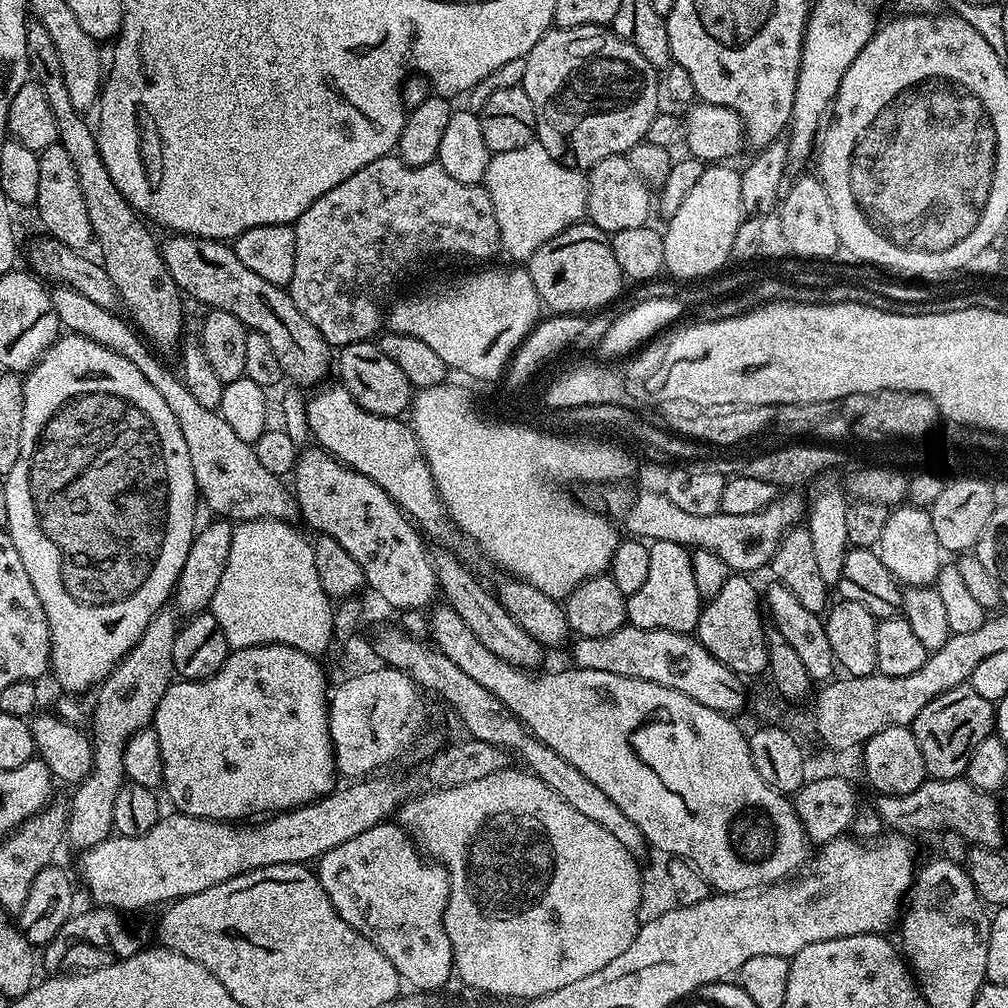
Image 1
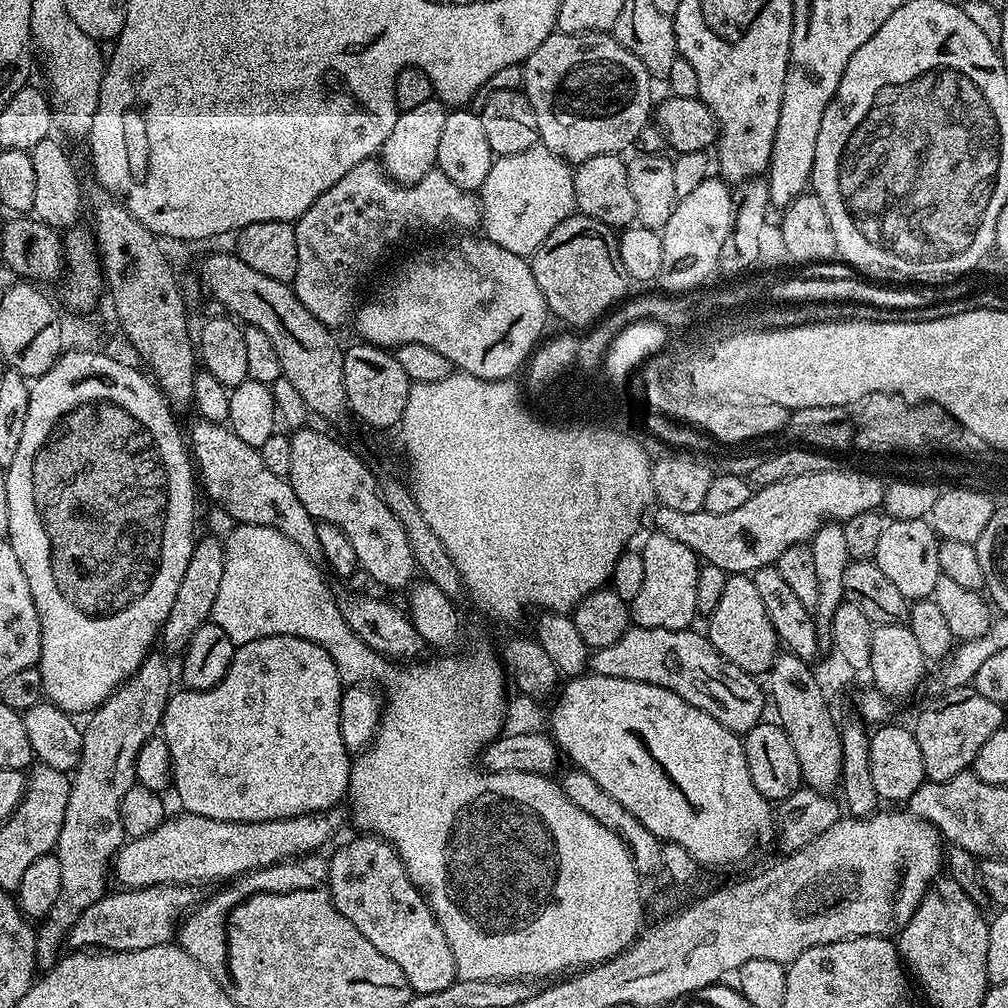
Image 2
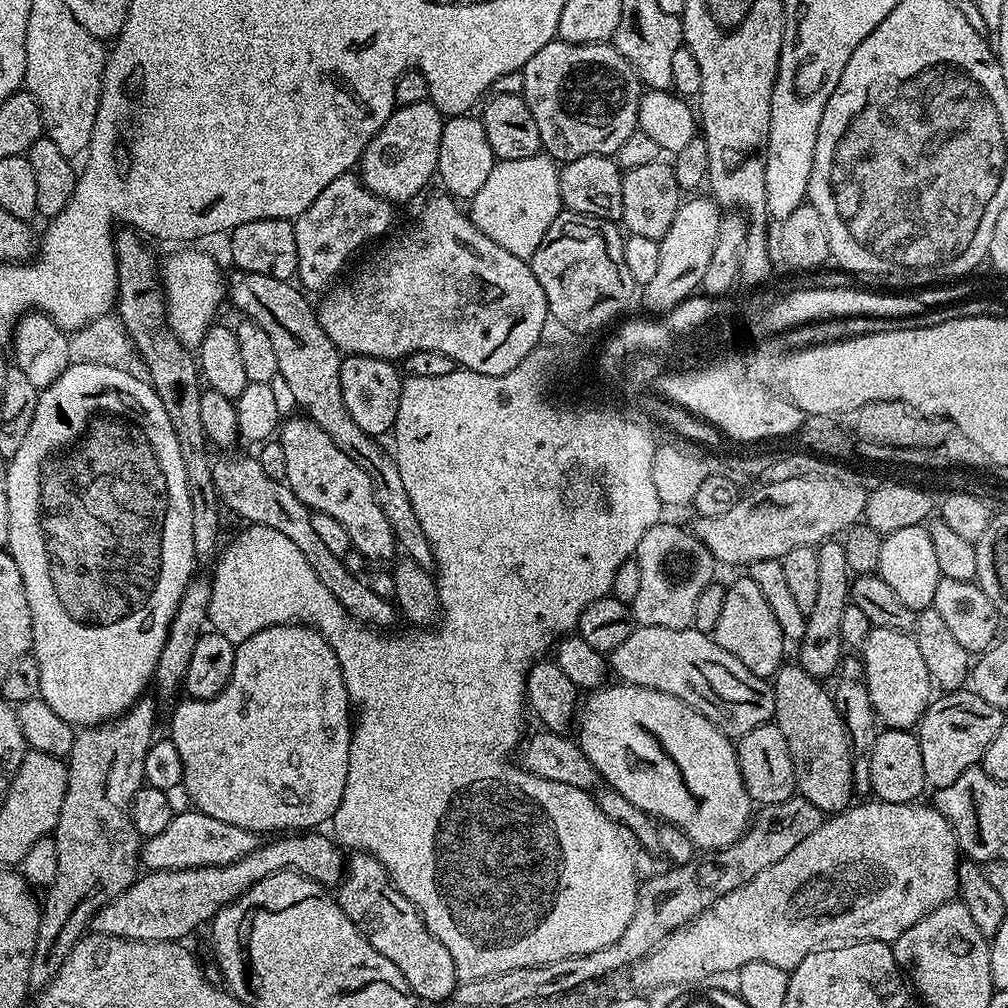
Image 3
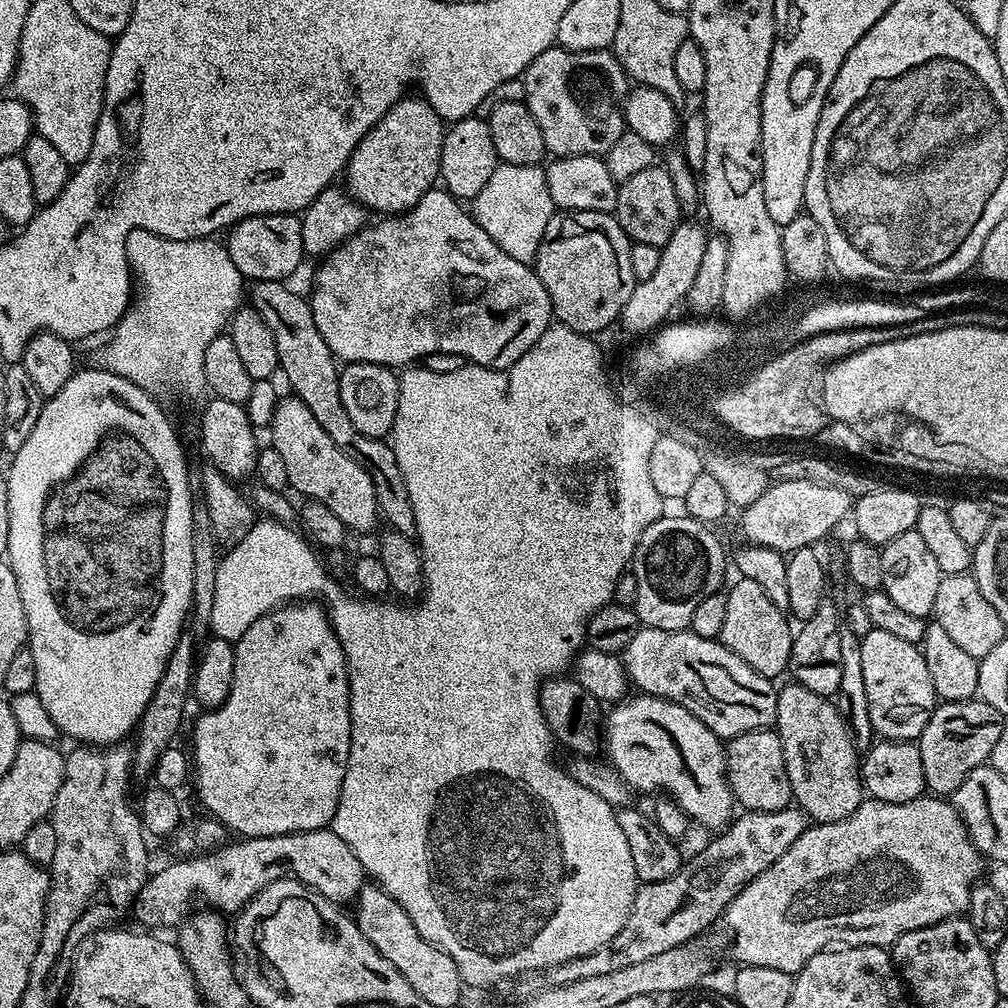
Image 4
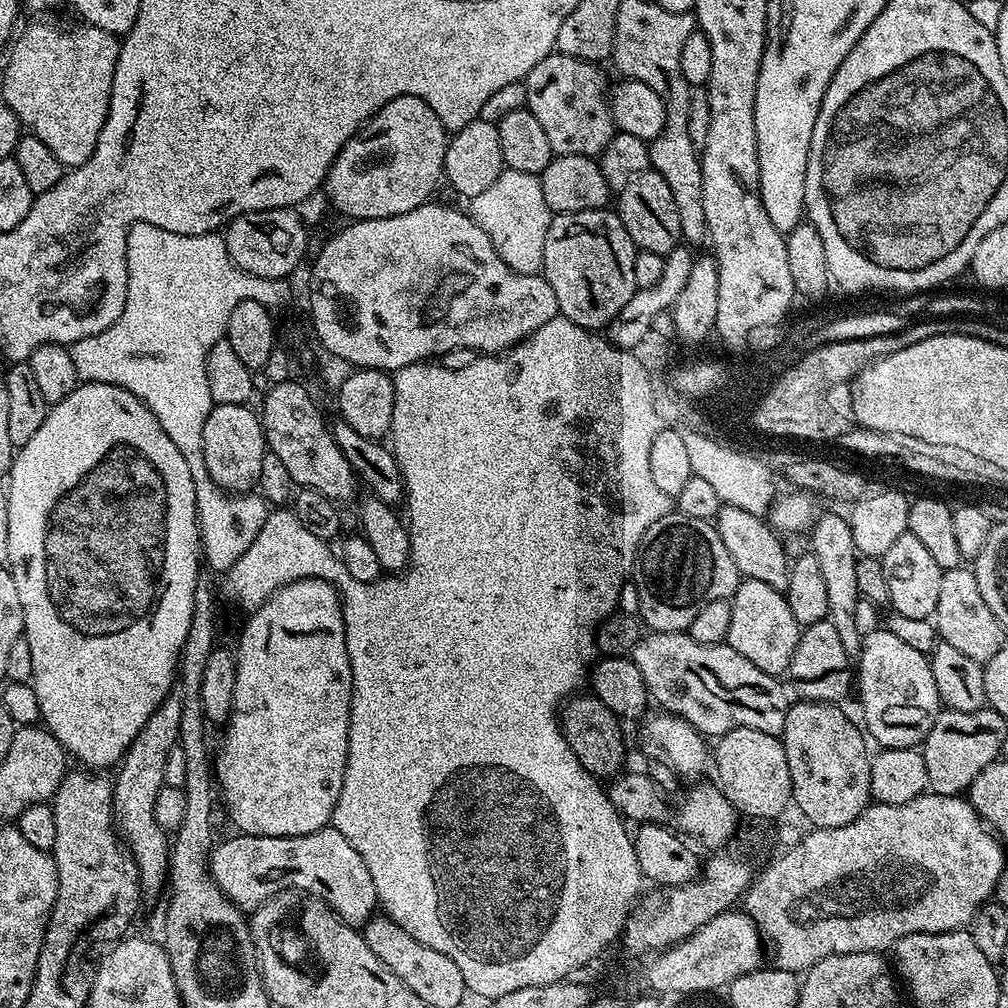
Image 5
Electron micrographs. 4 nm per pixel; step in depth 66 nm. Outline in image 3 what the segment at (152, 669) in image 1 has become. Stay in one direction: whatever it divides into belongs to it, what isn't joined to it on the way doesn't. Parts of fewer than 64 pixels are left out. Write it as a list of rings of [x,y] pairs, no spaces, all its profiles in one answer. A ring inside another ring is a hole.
[[[145,694],[132,704],[122,715],[116,717],[115,720],[107,720],[105,724],[98,724],[90,728],[82,728],[76,732],[76,737],[72,743],[70,754],[66,758],[68,766],[68,781],[66,782],[66,798],[62,798],[62,814],[58,814],[58,826],[54,833],[54,839],[58,846],[58,874],[54,874],[54,882],[49,884],[46,889],[46,895],[43,897],[42,907],[40,910],[40,925],[38,926],[38,942],[34,946],[34,958],[30,962],[30,978],[29,985],[33,989],[39,990],[44,985],[49,984],[58,974],[58,970],[62,966],[62,962],[66,962],[66,954],[70,954],[70,950],[75,946],[77,940],[85,935],[86,929],[91,925],[92,916],[99,908],[104,908],[113,900],[118,898],[118,894],[122,894],[132,883],[138,878],[136,872],[136,864],[138,868],[138,857],[142,852],[142,837],[134,830],[134,822],[128,813],[128,803],[134,798],[134,794],[139,788],[145,787],[144,783],[144,763],[146,762],[146,754],[150,750],[152,741],[157,735],[156,732],[156,704],[150,698],[151,695]]]

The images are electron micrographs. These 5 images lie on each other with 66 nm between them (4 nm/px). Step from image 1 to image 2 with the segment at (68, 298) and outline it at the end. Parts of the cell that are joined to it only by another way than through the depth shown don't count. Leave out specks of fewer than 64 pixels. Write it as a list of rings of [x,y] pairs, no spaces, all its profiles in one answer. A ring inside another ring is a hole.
[[[197,419],[190,436],[190,454],[199,483],[208,491],[208,496],[228,516],[233,516],[236,524],[270,526],[278,534],[286,534],[298,550],[317,562],[323,561],[322,546],[318,546],[317,521],[306,514],[306,506],[298,502],[292,485],[285,477],[273,474],[262,462],[260,449],[252,448],[231,428],[214,420]]]

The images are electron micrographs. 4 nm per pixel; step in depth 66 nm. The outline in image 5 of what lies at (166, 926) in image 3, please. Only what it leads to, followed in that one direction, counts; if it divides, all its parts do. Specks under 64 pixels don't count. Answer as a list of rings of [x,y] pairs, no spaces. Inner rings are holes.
[[[331,826],[301,836],[232,834],[229,840],[213,847],[208,871],[222,894],[245,914],[261,908],[271,896],[289,890],[324,901],[341,920],[353,926],[367,924],[378,908],[374,878],[370,878],[362,854]]]

